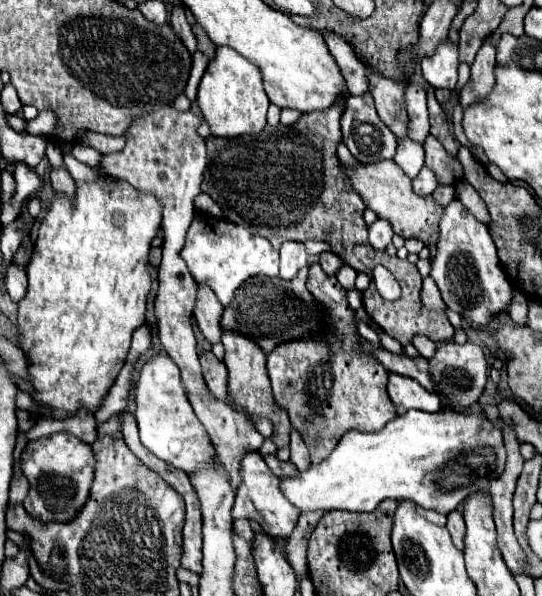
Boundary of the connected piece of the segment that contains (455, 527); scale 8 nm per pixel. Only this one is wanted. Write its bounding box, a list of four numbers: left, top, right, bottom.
[446,511,466,551]

